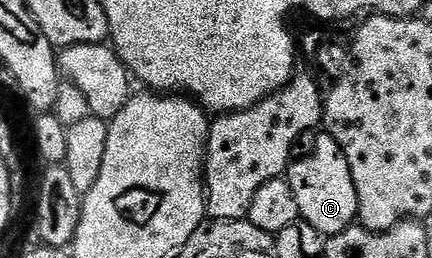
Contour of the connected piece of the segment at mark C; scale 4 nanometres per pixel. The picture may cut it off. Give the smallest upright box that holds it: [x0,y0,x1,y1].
[286,135,360,239]

